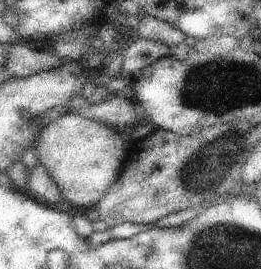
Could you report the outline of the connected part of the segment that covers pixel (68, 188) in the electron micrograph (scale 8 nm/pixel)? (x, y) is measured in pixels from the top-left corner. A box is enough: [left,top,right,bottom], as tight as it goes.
[36,111,129,209]

